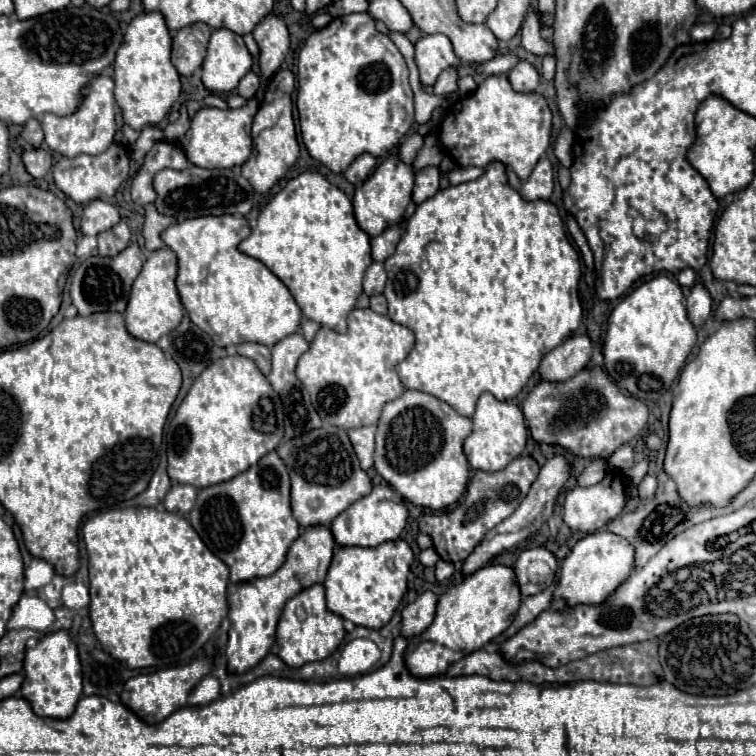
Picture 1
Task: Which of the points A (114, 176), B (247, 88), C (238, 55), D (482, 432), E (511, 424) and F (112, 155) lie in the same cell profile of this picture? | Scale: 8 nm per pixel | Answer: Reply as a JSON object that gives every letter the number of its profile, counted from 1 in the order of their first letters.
{"A":1,"B":2,"C":3,"D":4,"E":4,"F":1}

